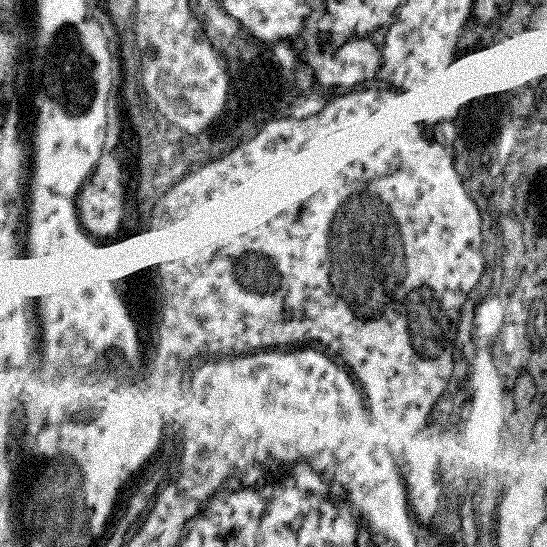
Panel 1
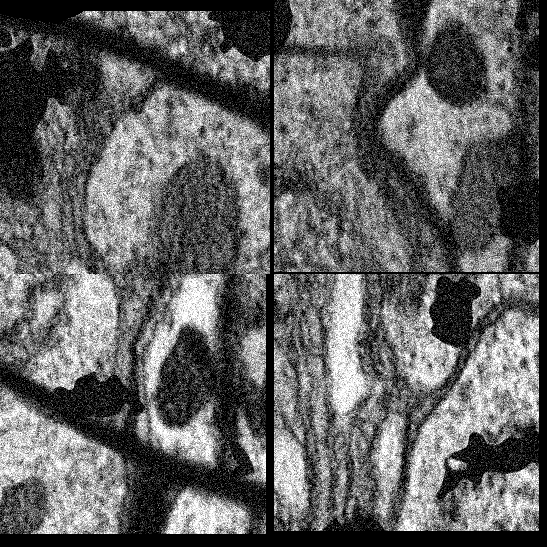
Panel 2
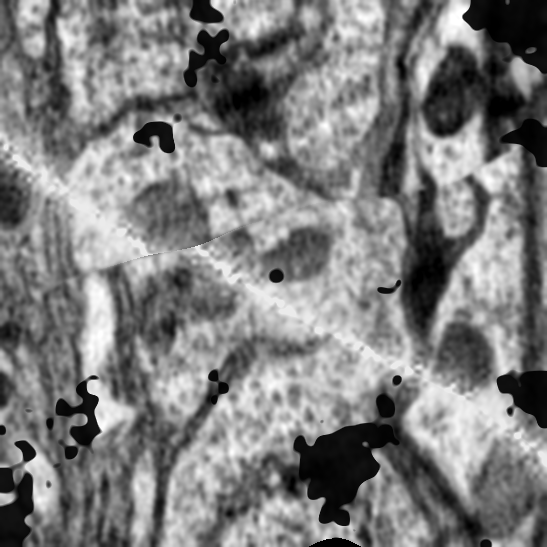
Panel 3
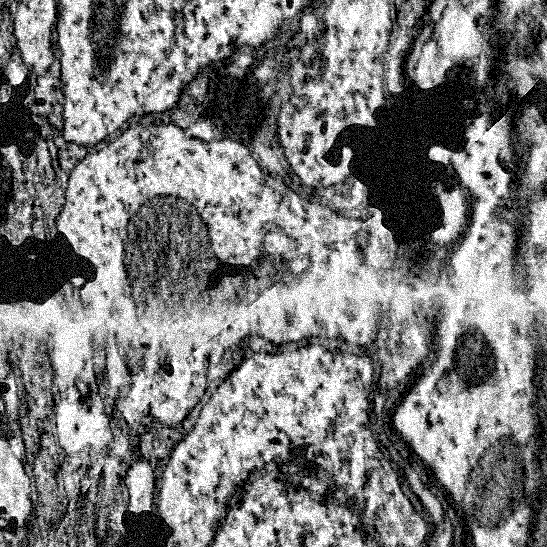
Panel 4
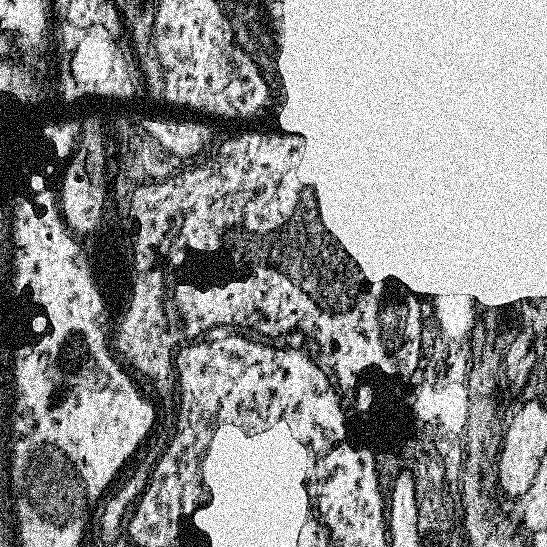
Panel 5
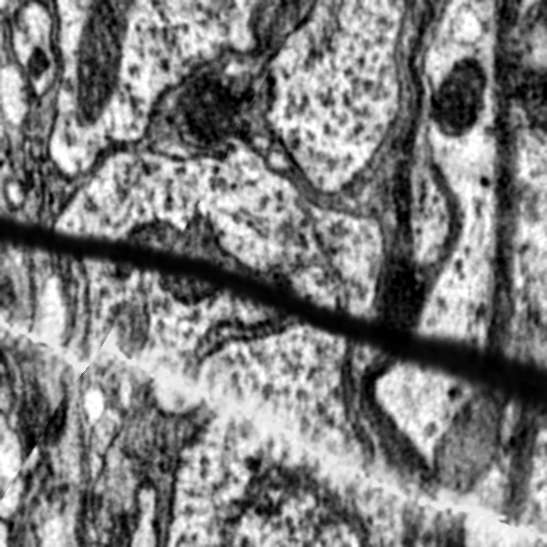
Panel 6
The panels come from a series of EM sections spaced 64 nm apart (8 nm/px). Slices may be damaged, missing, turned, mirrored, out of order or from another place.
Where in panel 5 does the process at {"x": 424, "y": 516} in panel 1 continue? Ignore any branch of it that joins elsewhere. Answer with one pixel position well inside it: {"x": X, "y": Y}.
{"x": 403, "y": 518}

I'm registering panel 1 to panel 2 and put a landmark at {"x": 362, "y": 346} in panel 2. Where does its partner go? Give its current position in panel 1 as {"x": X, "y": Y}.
{"x": 471, "y": 400}

